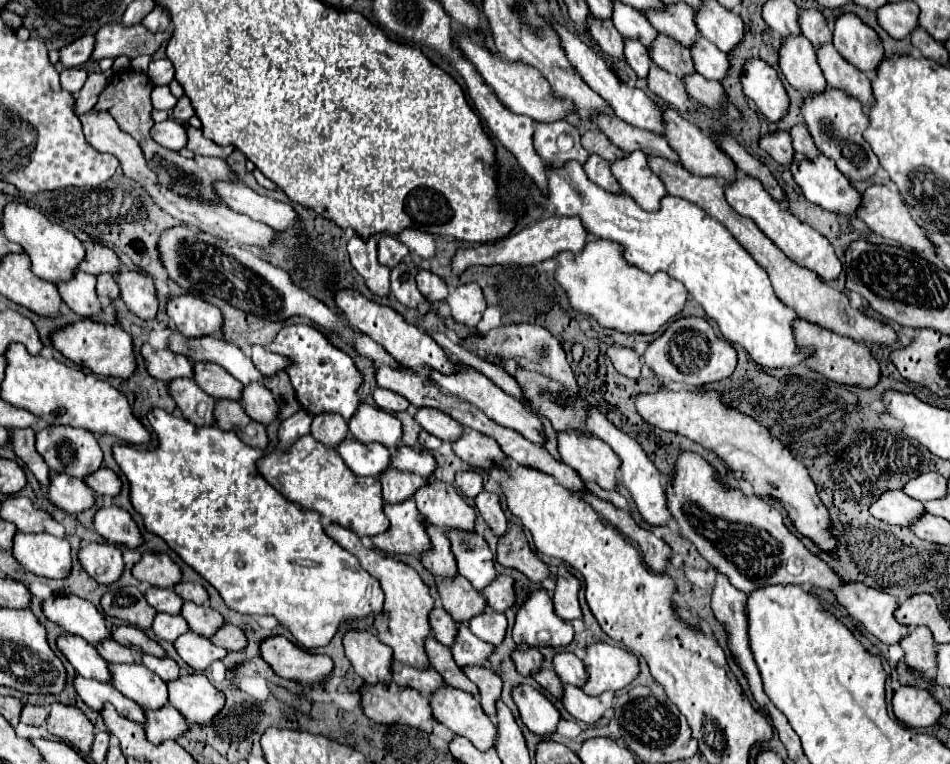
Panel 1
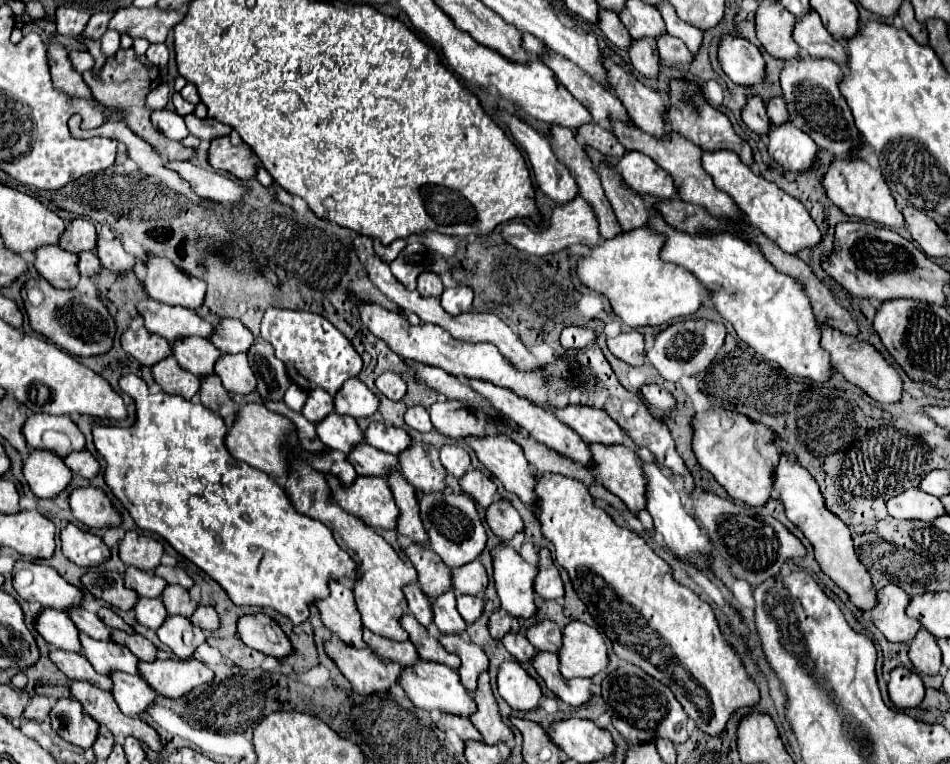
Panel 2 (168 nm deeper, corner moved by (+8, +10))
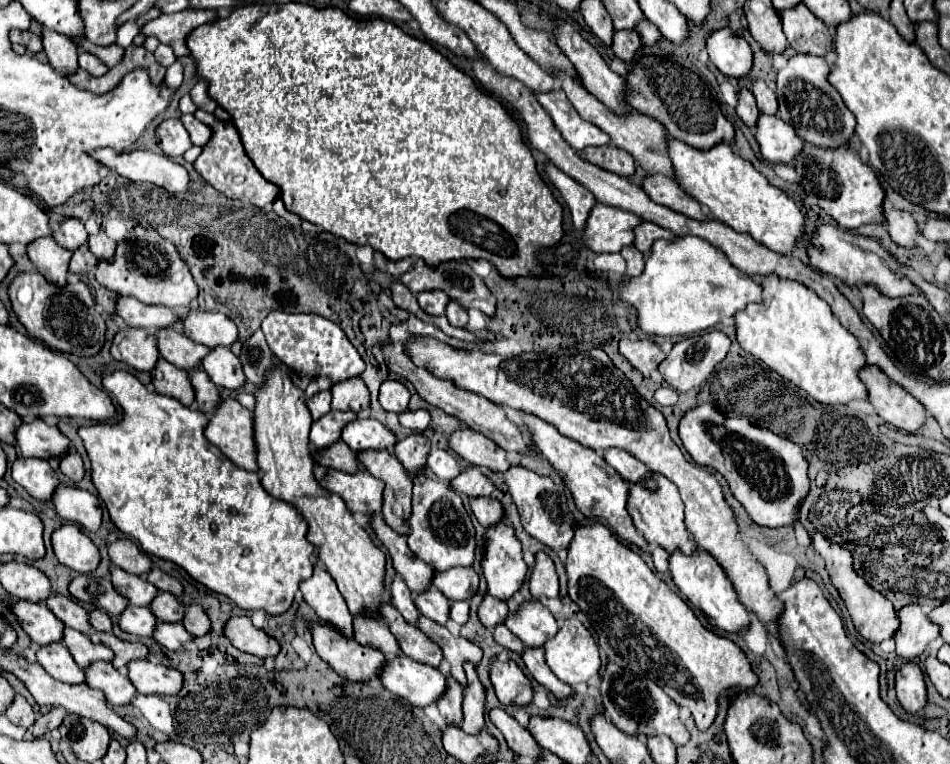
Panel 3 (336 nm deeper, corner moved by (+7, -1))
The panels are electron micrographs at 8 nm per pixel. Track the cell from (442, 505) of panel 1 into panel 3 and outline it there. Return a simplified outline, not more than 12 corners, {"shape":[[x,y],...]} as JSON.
{"shape":[[421,433],[395,445],[411,477],[425,471],[431,443]]}

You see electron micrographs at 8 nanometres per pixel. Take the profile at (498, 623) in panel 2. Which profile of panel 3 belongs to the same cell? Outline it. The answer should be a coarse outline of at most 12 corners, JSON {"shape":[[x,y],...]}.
{"shape":[[487,595],[479,619],[487,629],[505,623],[507,603]]}

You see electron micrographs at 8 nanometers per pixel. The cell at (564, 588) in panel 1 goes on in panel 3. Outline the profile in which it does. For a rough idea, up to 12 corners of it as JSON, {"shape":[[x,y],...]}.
{"shape":[[537,553],[529,577],[533,599],[559,597],[555,565]]}

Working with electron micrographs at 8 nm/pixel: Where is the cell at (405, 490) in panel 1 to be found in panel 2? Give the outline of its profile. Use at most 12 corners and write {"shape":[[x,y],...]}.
{"shape":[[364,442],[348,462],[362,476],[386,476],[398,458]]}

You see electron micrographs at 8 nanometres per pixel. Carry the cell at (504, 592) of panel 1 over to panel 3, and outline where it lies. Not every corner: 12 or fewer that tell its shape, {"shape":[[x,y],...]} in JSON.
{"shape":[[473,567],[435,573],[437,587],[451,601],[469,601],[479,589]]}

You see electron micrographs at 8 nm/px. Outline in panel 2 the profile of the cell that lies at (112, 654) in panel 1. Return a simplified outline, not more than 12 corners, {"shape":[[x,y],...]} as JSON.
{"shape":[[82,606],[68,616],[80,632],[110,640],[110,628]]}

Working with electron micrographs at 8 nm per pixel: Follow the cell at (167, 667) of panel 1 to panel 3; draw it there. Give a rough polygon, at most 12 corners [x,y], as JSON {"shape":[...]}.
{"shape":[[113,633],[91,635],[115,653],[113,667],[147,659],[143,643],[121,641]]}

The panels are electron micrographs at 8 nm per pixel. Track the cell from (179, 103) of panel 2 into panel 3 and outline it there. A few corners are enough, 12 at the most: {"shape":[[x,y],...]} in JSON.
{"shape":[[201,109],[213,139],[199,175],[231,199],[263,207],[279,189],[247,157],[233,125]]}

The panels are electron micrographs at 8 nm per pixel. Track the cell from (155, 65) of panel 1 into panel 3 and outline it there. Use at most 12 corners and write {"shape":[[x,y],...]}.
{"shape":[[167,45],[155,49],[157,63],[165,69],[175,63],[175,53]]}

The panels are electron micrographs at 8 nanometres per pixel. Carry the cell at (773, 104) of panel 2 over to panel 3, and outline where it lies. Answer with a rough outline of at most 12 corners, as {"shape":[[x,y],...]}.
{"shape":[[763,81],[753,83],[753,95],[763,115],[777,115],[777,97]]}

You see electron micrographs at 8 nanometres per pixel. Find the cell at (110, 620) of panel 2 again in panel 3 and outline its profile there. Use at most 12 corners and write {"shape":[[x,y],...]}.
{"shape":[[93,609],[89,623],[97,631],[111,631],[109,615]]}

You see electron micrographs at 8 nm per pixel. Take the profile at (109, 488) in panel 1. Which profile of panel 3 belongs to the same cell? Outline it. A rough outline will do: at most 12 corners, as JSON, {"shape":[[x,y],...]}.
{"shape":[[77,451],[59,459],[59,469],[71,481],[85,475],[83,459]]}

